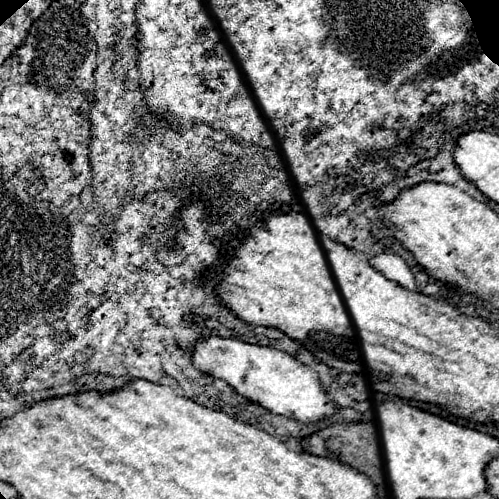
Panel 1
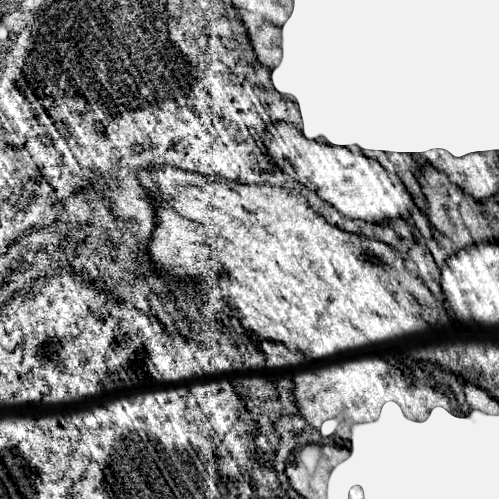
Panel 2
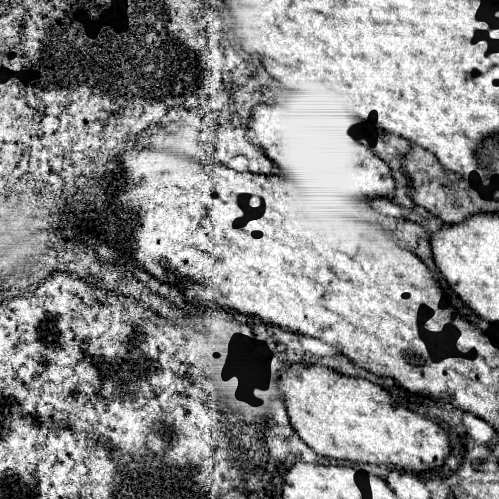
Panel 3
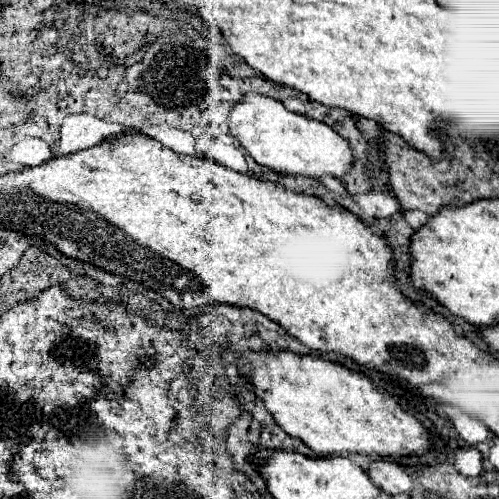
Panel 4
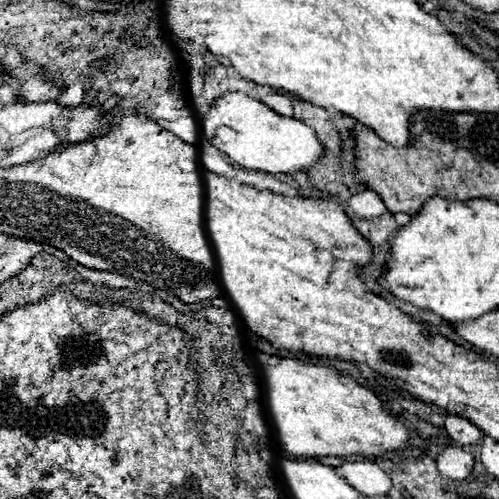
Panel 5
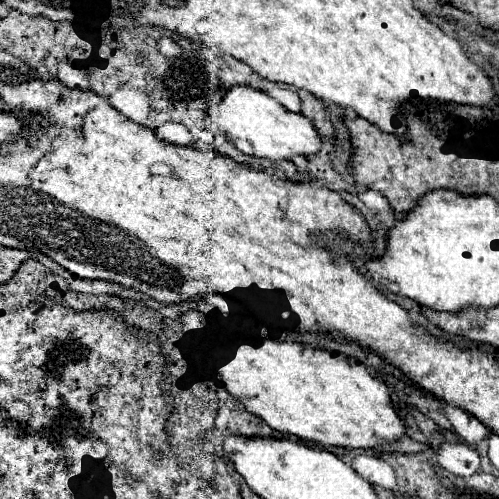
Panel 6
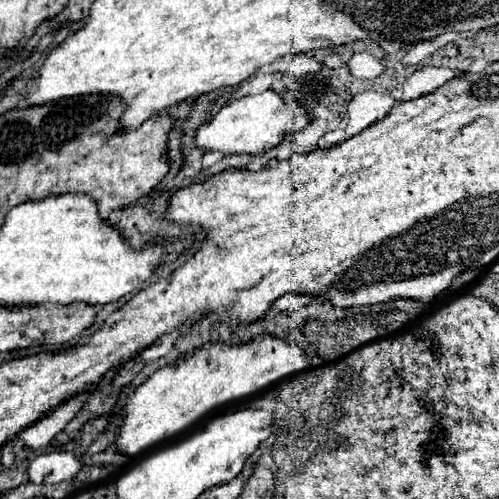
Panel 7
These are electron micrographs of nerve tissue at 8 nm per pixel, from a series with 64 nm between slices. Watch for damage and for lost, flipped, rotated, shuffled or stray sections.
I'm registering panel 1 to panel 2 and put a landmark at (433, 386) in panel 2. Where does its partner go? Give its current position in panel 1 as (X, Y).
(483, 296)

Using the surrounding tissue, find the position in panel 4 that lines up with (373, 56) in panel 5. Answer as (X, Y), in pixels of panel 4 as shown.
(381, 54)

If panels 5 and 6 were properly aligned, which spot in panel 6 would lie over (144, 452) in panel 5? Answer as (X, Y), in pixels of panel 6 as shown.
(130, 456)

